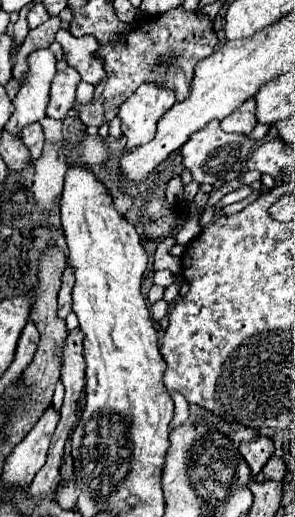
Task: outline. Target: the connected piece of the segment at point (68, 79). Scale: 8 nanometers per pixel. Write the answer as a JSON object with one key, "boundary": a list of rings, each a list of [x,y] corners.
{"boundary":[[[66,67],[64,71],[56,73],[50,83],[50,103],[46,109],[46,115],[52,119],[64,119],[70,111],[74,99],[76,99],[76,85],[80,83],[80,77],[76,69]]]}

